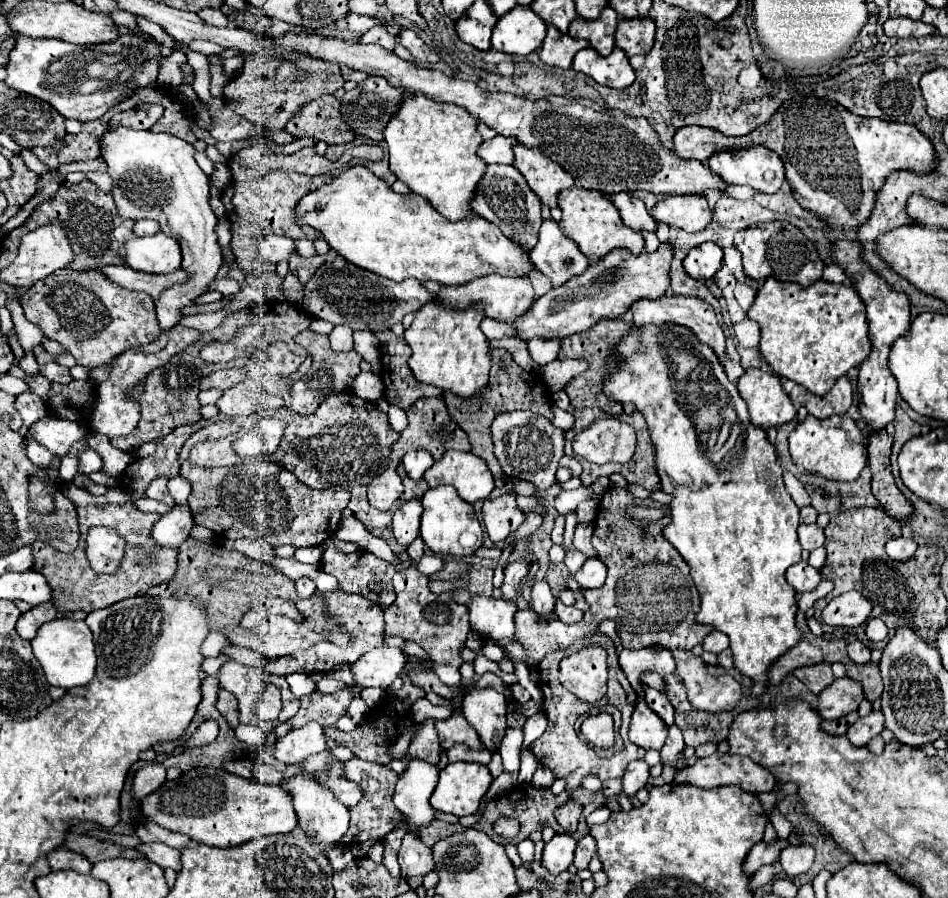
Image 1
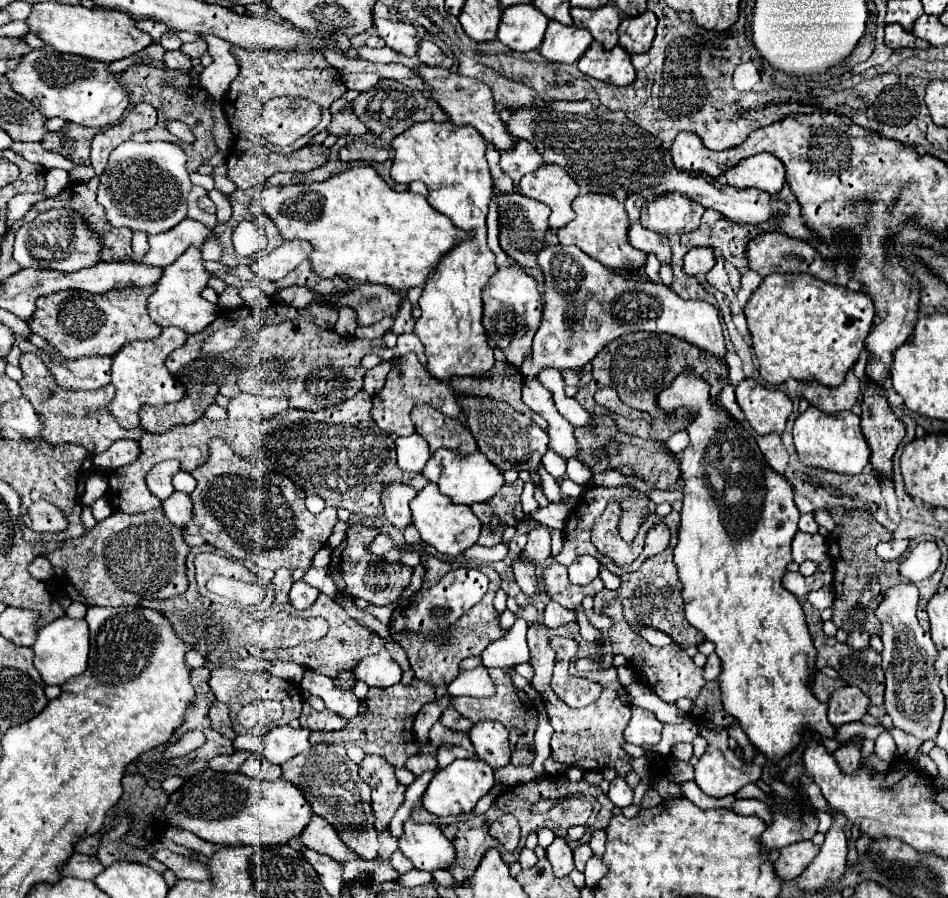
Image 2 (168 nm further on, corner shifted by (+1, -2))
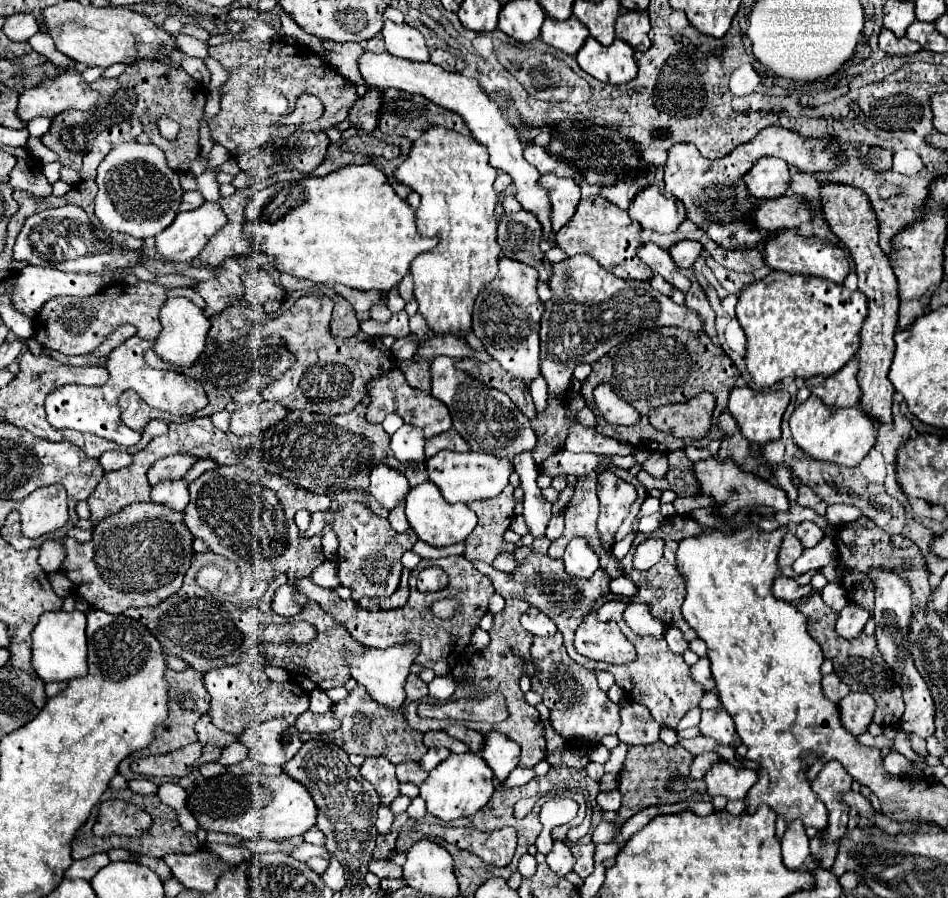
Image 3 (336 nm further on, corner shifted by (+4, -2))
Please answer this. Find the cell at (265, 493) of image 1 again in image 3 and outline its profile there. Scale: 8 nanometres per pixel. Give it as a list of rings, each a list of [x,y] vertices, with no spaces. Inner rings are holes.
[[[217,466],[215,470],[205,472],[197,480],[193,480],[189,484],[189,492],[191,492],[191,502],[183,514],[191,534],[195,538],[201,538],[211,552],[221,554],[231,562],[235,562],[241,576],[257,578],[261,574],[261,582],[269,582],[269,578],[277,572],[277,574],[287,574],[289,580],[295,580],[301,576],[309,576],[315,568],[319,568],[325,562],[322,537],[332,529],[332,526],[326,524],[320,534],[305,540],[297,534],[297,524],[293,516],[299,510],[308,510],[311,513],[327,511],[331,500],[326,495],[313,494],[301,486],[295,486],[291,480],[273,476],[269,472],[261,472],[261,476],[257,476],[257,470],[249,470],[245,466]]]

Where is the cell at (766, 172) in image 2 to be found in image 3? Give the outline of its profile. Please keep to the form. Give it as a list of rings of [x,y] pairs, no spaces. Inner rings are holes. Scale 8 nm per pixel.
[[[779,158],[757,160],[753,168],[745,174],[745,184],[749,192],[759,200],[781,198],[791,184],[787,162]]]

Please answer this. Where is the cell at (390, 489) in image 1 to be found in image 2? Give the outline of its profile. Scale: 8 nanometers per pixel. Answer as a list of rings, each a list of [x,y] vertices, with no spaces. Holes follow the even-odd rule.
[[[420,404],[412,410],[412,422],[420,436],[426,438],[430,444],[430,452],[434,454],[438,448],[458,450],[462,454],[476,452],[476,442],[468,428],[464,428],[458,420],[444,416],[442,412],[434,410],[430,404]]]

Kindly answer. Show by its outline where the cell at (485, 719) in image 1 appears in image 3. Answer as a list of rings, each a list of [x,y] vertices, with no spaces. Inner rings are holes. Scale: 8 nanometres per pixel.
[[[499,732],[489,734],[481,750],[481,756],[487,762],[487,766],[493,770],[497,782],[507,780],[509,772],[519,764],[519,754],[521,754],[521,748],[509,738],[501,736]]]

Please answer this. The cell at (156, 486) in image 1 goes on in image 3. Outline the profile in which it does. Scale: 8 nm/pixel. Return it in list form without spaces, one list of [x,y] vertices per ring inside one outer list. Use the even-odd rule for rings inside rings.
[[[175,454],[169,458],[159,460],[157,464],[153,464],[147,472],[149,484],[157,484],[161,480],[175,480],[185,476],[185,472],[197,462],[195,456],[185,456],[185,454]]]

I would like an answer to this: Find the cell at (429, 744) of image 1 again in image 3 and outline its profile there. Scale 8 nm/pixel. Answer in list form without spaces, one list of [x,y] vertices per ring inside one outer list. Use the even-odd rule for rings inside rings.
[[[403,762],[397,766],[397,780],[399,782],[413,782],[421,784],[427,778],[427,772],[417,762]]]

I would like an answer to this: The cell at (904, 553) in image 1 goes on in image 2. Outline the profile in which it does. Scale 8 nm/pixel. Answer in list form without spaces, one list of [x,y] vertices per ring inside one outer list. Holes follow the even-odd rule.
[[[892,538],[890,542],[878,544],[876,546],[876,552],[878,552],[878,556],[882,560],[898,560],[898,558],[902,558],[906,554],[908,544],[910,544],[910,540],[894,540]]]

